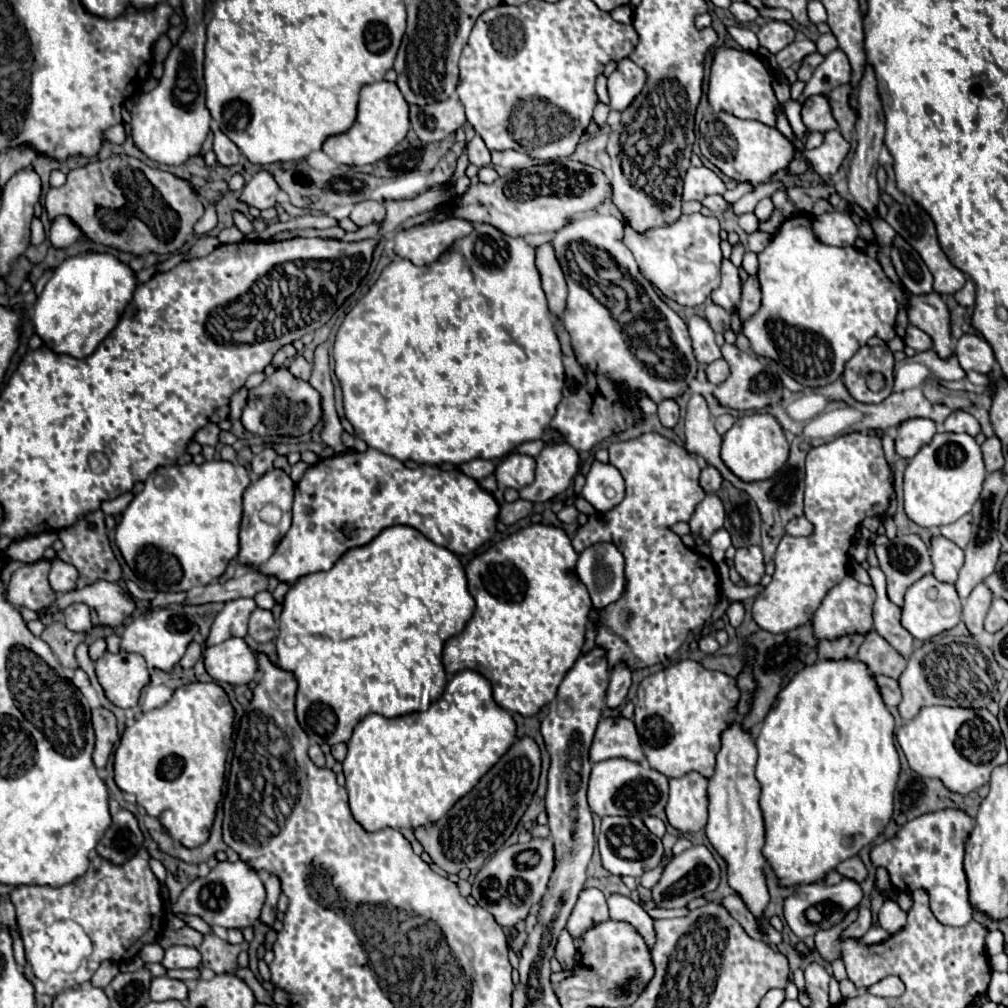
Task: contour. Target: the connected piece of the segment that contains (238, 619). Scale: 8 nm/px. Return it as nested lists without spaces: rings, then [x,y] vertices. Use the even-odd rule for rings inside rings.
[[[239,598],[225,602],[225,608],[217,614],[211,626],[207,646],[219,644],[229,638],[245,638],[245,628],[253,610],[255,610],[253,598]]]

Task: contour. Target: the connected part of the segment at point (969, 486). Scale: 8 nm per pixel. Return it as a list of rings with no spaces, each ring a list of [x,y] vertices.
[[[937,432],[929,444],[925,444],[905,470],[905,512],[923,528],[939,528],[959,520],[971,512],[987,472],[983,466],[981,448],[969,434]]]

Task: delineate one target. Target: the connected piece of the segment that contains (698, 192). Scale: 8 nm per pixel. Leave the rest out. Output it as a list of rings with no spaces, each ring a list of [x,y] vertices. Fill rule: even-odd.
[[[691,166],[685,174],[685,186],[683,186],[683,200],[703,200],[709,194],[723,194],[725,192],[725,184],[723,180],[709,168],[701,166],[695,168]]]

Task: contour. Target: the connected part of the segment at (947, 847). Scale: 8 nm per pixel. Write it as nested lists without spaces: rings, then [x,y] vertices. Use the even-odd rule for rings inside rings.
[[[945,808],[941,812],[917,816],[901,826],[893,838],[873,846],[869,854],[871,864],[889,872],[891,884],[897,892],[925,890],[931,910],[941,924],[965,926],[973,914],[973,908],[967,900],[967,878],[963,872],[963,846],[971,830],[973,818],[965,816],[965,812],[957,812],[957,808]]]

